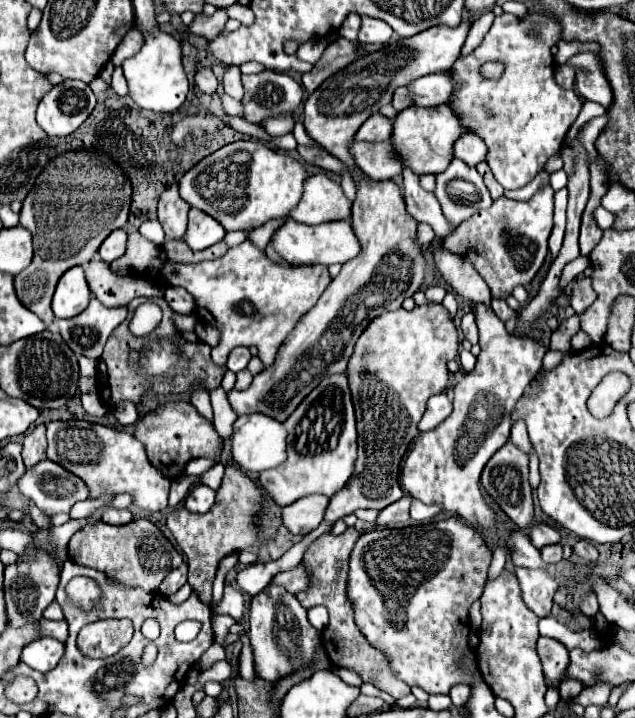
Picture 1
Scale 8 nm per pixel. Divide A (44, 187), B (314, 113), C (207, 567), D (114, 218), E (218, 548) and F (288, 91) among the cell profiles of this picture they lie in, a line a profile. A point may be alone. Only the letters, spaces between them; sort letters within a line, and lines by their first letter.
A D
B
C E
F

